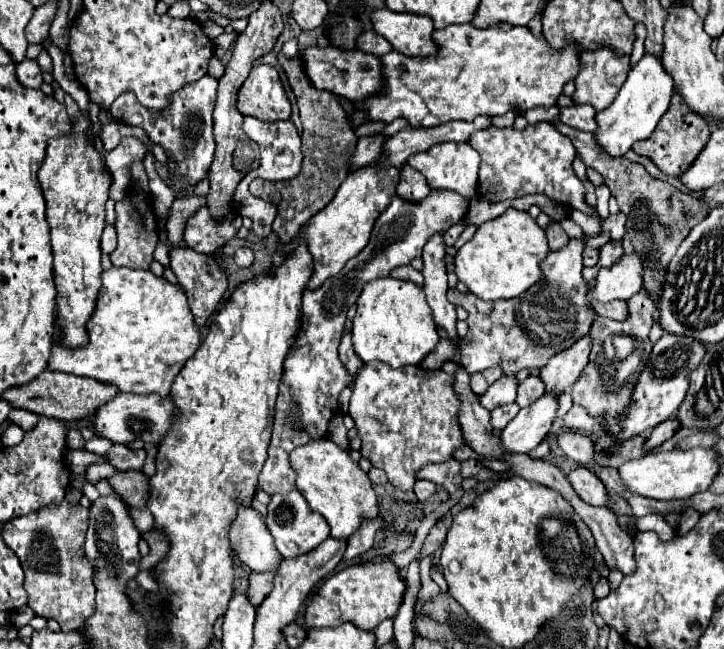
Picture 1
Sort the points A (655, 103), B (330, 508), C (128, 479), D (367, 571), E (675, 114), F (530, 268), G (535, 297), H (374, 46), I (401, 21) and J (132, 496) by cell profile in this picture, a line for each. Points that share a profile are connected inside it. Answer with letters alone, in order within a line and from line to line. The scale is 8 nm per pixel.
A
B
C J
D
E
F
G
H
I

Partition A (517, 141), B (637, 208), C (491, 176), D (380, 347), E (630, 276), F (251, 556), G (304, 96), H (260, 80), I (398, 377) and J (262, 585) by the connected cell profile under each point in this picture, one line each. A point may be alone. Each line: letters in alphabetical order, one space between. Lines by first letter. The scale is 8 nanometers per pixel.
A C
B
D
E
F
G
H
I
J

